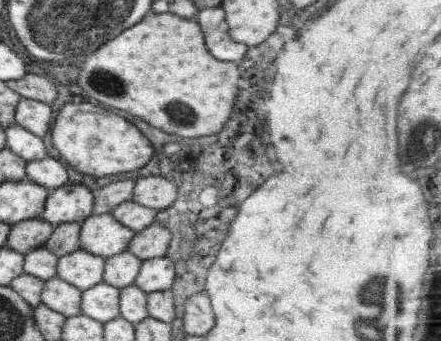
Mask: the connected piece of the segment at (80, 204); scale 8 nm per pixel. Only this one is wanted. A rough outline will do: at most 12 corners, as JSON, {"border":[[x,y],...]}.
{"border":[[84,185],[50,190],[38,216],[53,224],[82,223],[93,213]]}

